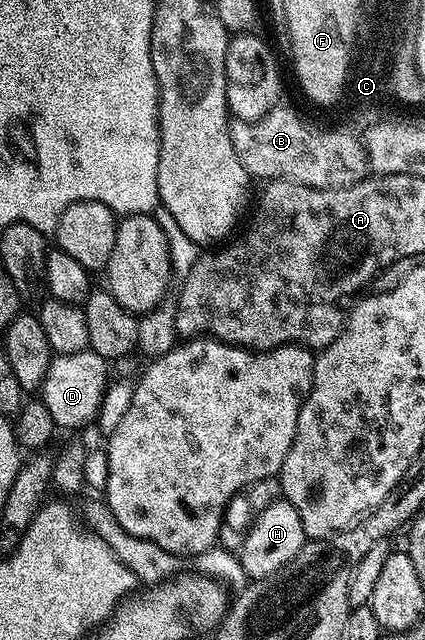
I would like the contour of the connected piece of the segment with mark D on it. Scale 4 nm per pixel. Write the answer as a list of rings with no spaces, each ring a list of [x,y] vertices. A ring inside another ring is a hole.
[[[90,349],[81,353],[55,355],[52,358],[49,373],[45,373],[45,381],[41,388],[41,402],[45,409],[49,409],[56,428],[83,427],[86,423],[96,422],[99,406],[109,382],[107,367],[108,360],[102,359],[96,351]]]

